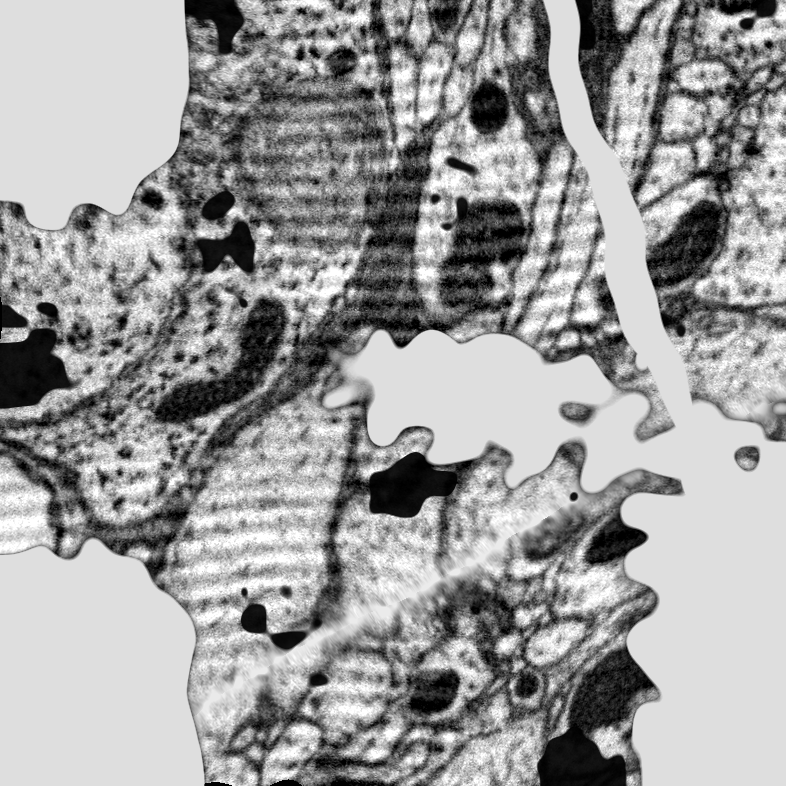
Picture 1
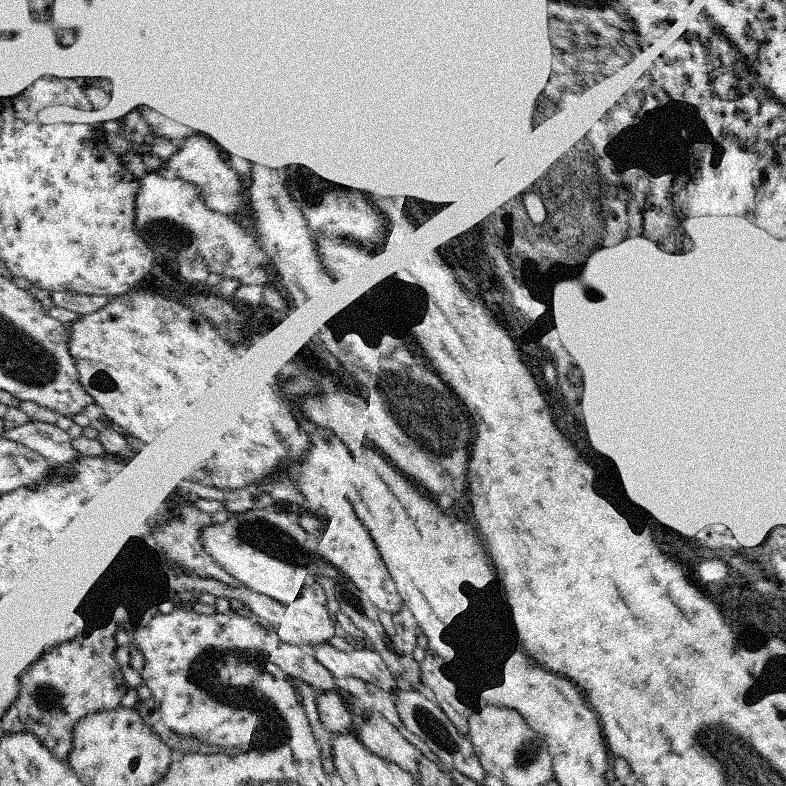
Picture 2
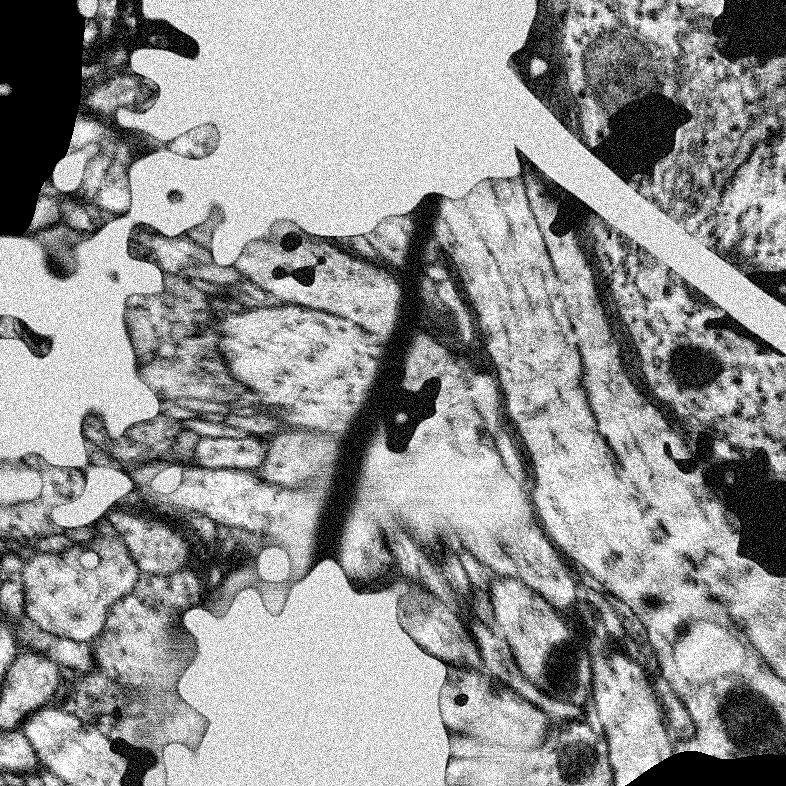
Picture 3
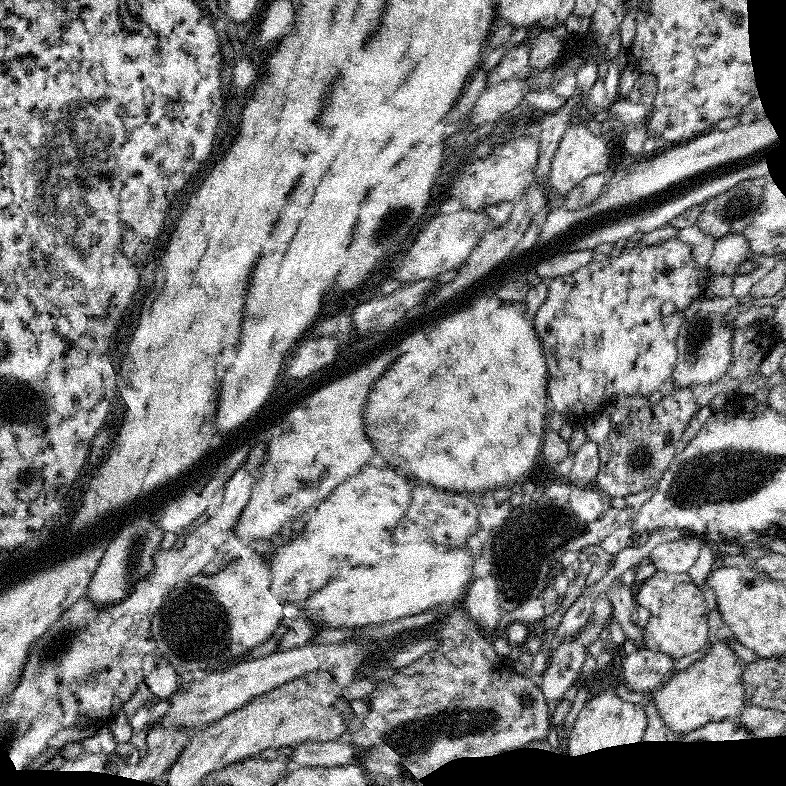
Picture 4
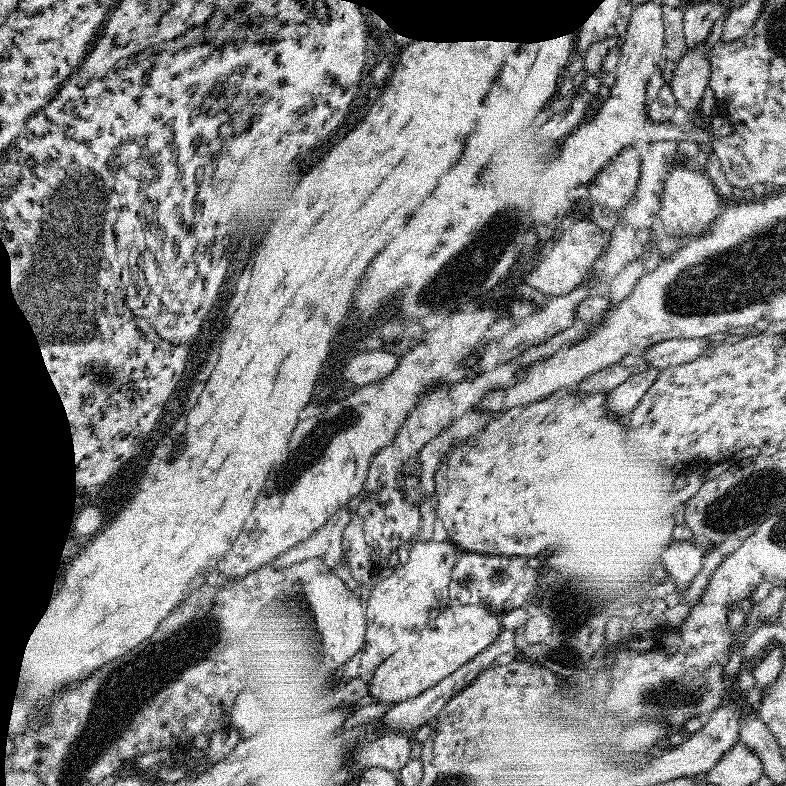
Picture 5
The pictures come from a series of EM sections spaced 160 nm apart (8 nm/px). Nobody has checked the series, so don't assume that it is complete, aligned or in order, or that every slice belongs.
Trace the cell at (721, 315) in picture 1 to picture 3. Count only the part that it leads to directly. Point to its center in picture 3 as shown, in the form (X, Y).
(329, 378)

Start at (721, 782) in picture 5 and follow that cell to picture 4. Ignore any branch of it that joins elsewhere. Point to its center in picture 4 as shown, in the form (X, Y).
(646, 669)

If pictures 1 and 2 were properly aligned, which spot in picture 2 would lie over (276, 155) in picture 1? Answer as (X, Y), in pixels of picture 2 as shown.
(564, 186)

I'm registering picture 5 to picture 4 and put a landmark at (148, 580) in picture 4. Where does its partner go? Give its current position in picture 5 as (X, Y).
(257, 600)

